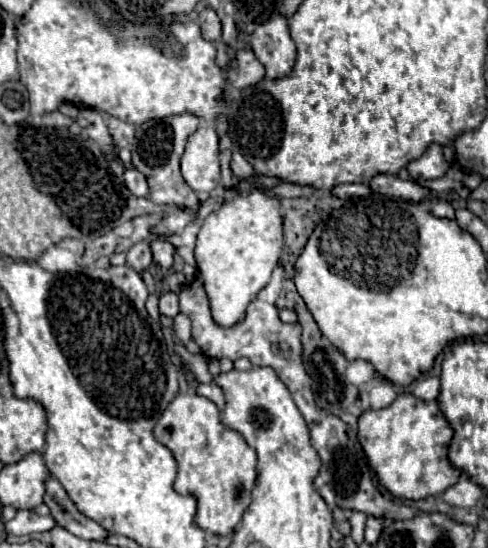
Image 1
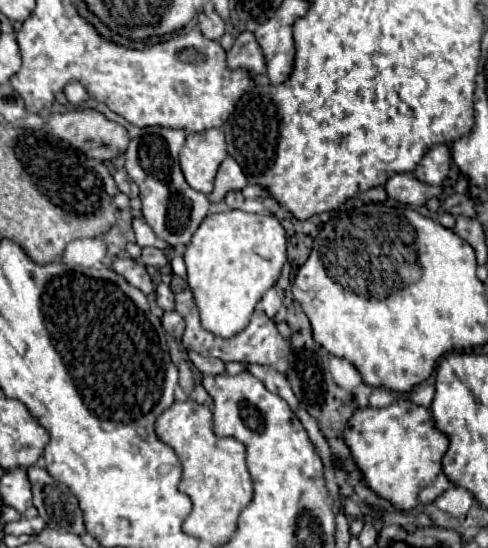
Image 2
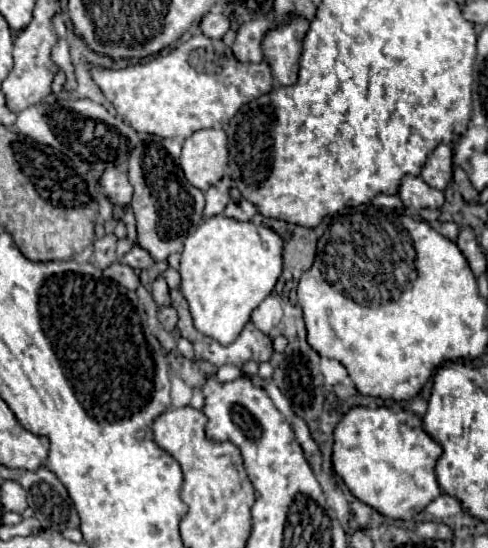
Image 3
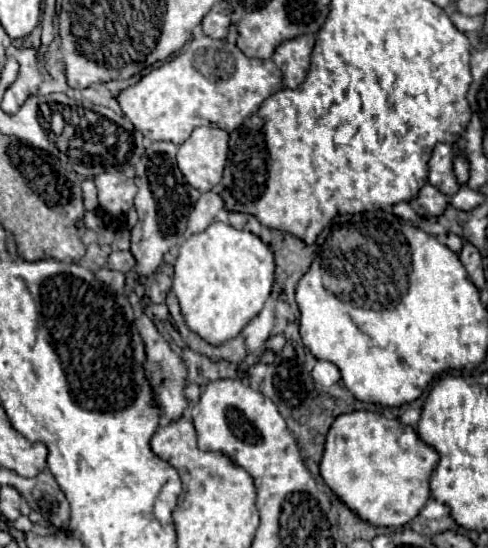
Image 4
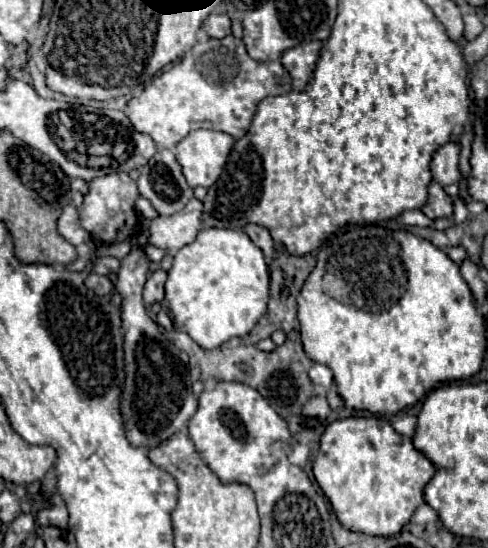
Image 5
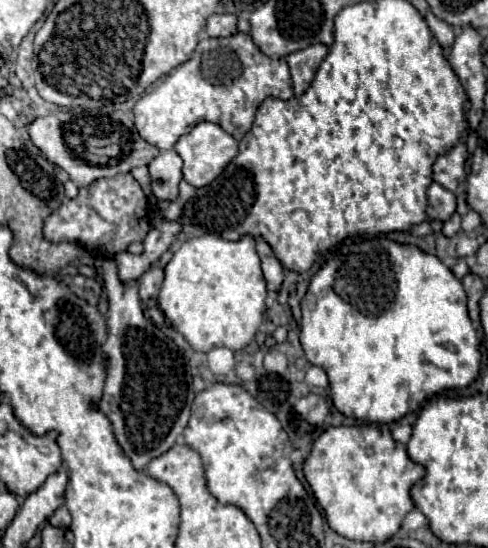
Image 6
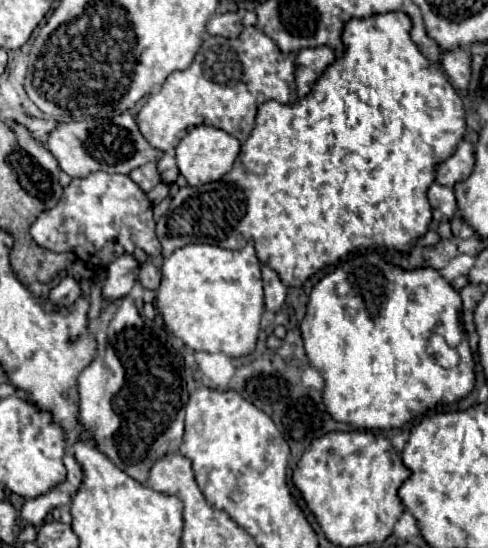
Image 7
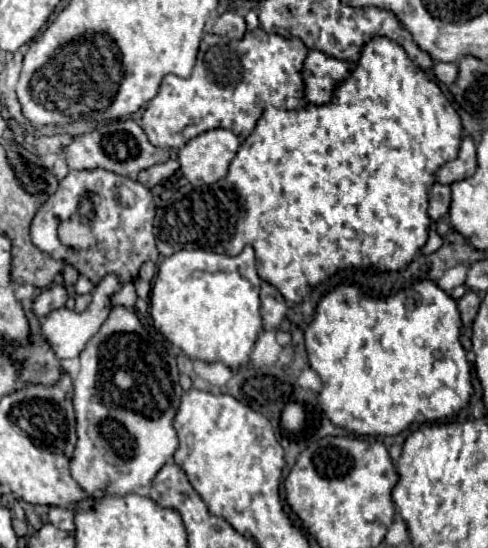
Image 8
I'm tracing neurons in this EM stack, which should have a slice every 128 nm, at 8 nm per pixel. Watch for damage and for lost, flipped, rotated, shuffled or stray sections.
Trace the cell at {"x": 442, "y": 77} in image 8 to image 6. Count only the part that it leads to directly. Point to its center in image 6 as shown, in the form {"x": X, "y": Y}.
{"x": 466, "y": 58}

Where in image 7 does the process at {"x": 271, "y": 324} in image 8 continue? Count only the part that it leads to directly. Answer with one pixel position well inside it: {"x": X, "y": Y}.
{"x": 275, "y": 292}

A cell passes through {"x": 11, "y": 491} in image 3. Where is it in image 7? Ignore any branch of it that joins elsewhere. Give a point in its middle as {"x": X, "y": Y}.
{"x": 4, "y": 517}

